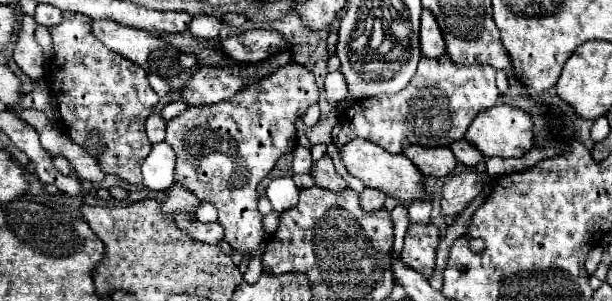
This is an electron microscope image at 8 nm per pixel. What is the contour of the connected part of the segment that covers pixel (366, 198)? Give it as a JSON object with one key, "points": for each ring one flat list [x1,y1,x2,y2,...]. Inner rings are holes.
{"points":[[364,189,360,193,360,203,362,203,362,209,364,211,378,211,384,207,384,201,386,201,386,195,378,189]]}

